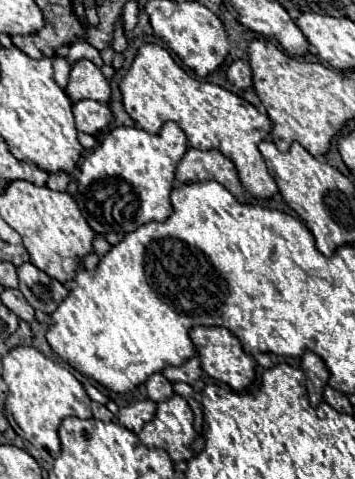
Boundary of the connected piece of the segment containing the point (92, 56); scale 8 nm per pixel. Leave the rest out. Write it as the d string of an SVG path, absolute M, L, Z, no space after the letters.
M80 37L76 42L69 45L67 60L70 66L74 66L80 59L88 59L98 67L104 65L99 51L90 45L84 37Z

